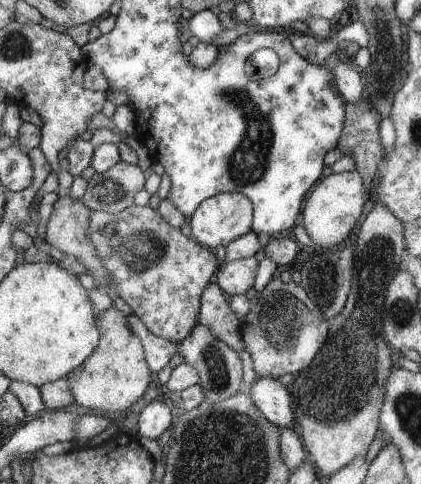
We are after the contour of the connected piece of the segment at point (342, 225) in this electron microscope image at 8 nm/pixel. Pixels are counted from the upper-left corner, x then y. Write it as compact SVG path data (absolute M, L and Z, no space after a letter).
M356 170L328 172L313 188L304 203L300 223L304 225L315 244L323 248L333 248L341 244L351 232L357 231L370 207L365 187L362 174Z

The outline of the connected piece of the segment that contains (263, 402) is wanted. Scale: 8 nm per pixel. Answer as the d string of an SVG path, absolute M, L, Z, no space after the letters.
M260 377L253 382L249 395L272 423L282 429L297 430L293 397L279 380Z

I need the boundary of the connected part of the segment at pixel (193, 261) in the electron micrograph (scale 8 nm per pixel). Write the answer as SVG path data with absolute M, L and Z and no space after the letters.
M133 205L115 214L93 211L90 236L117 285L120 298L130 306L133 314L141 318L153 334L177 344L185 341L199 324L201 294L216 278L221 266L218 255L192 236L187 237L179 228L171 226L161 213L149 205Z

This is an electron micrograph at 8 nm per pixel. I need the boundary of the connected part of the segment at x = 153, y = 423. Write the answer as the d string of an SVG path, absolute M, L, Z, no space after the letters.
M158 397L141 411L138 421L139 436L145 436L151 440L157 440L161 434L165 434L174 426L171 404L164 397Z

